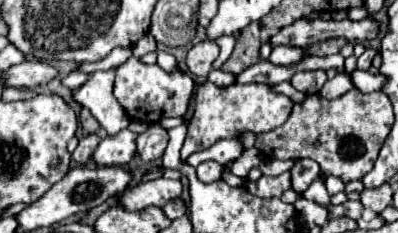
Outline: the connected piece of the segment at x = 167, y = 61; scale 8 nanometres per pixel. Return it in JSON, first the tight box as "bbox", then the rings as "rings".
{"bbox":[156,52,176,72],"rings":[[[158,52],[158,62],[156,62],[162,70],[166,70],[166,72],[172,72],[174,68],[176,68],[176,58],[170,54],[170,52]]]}

